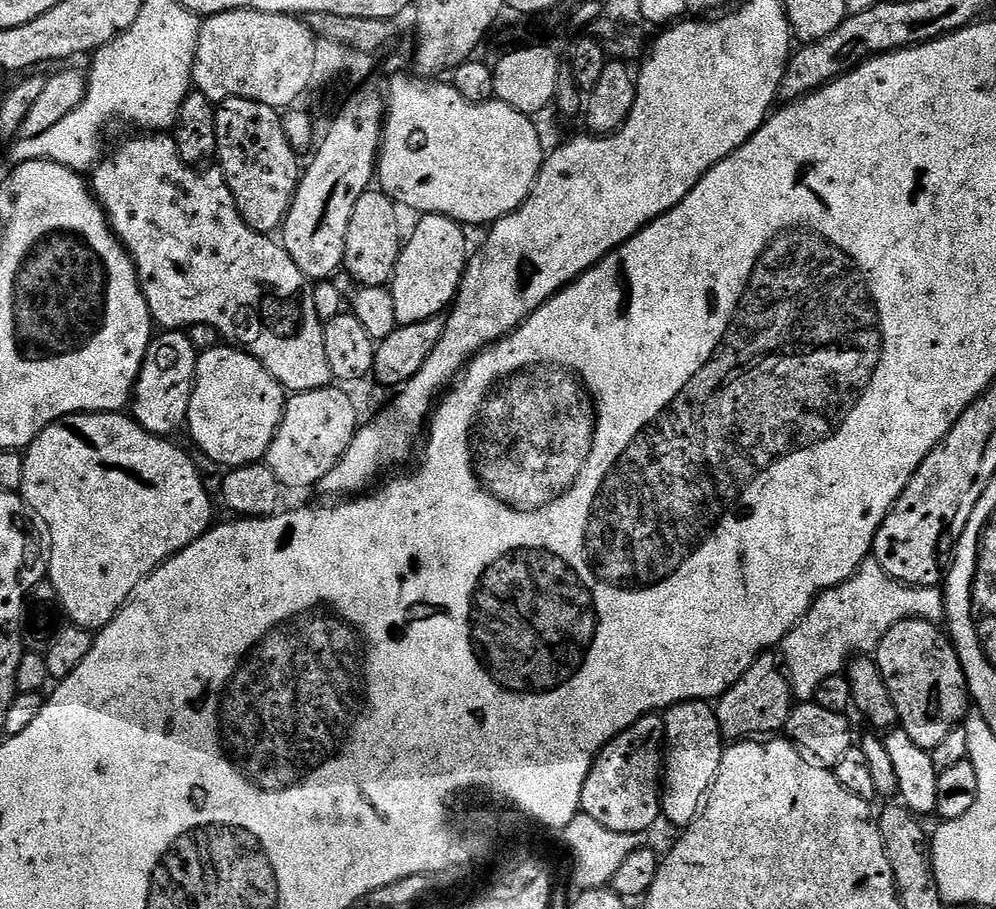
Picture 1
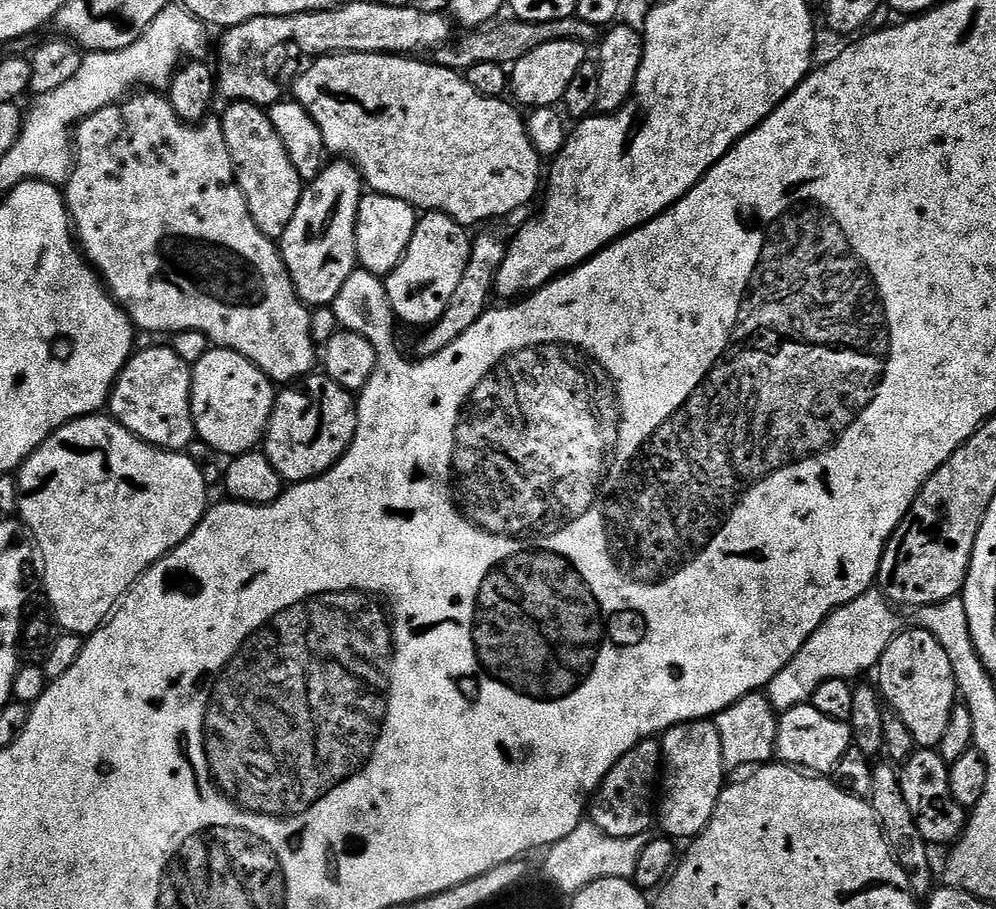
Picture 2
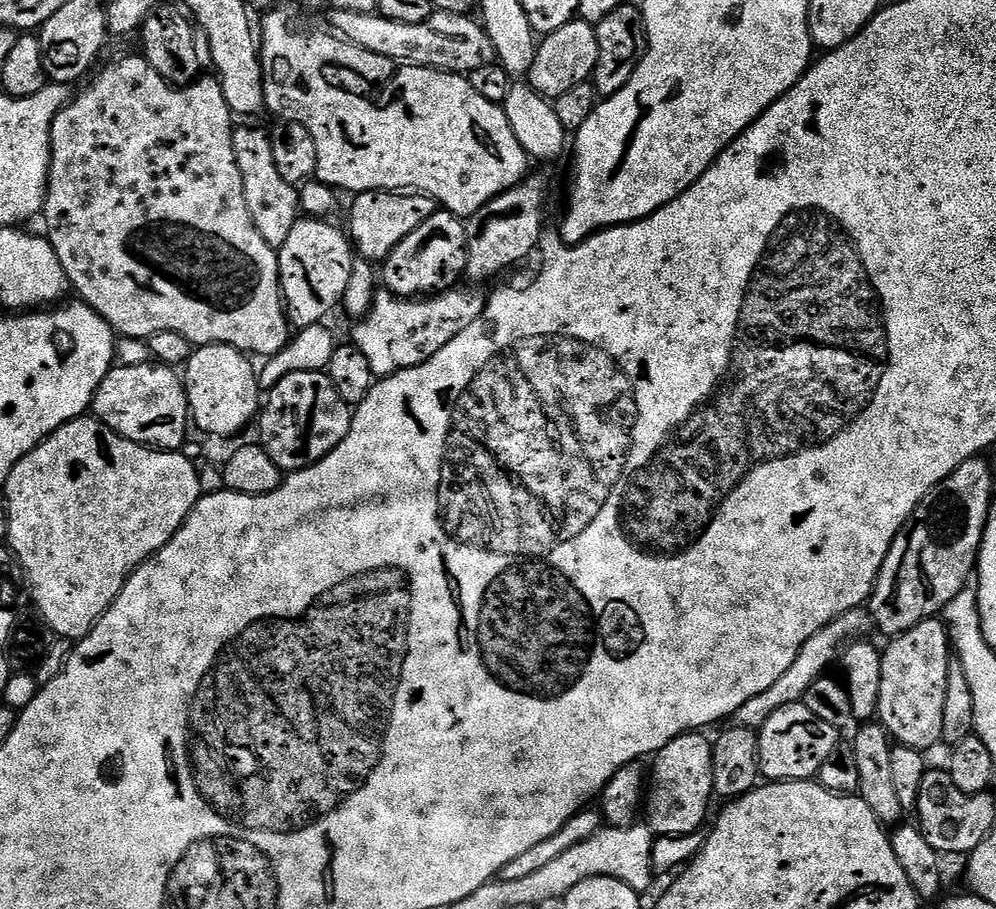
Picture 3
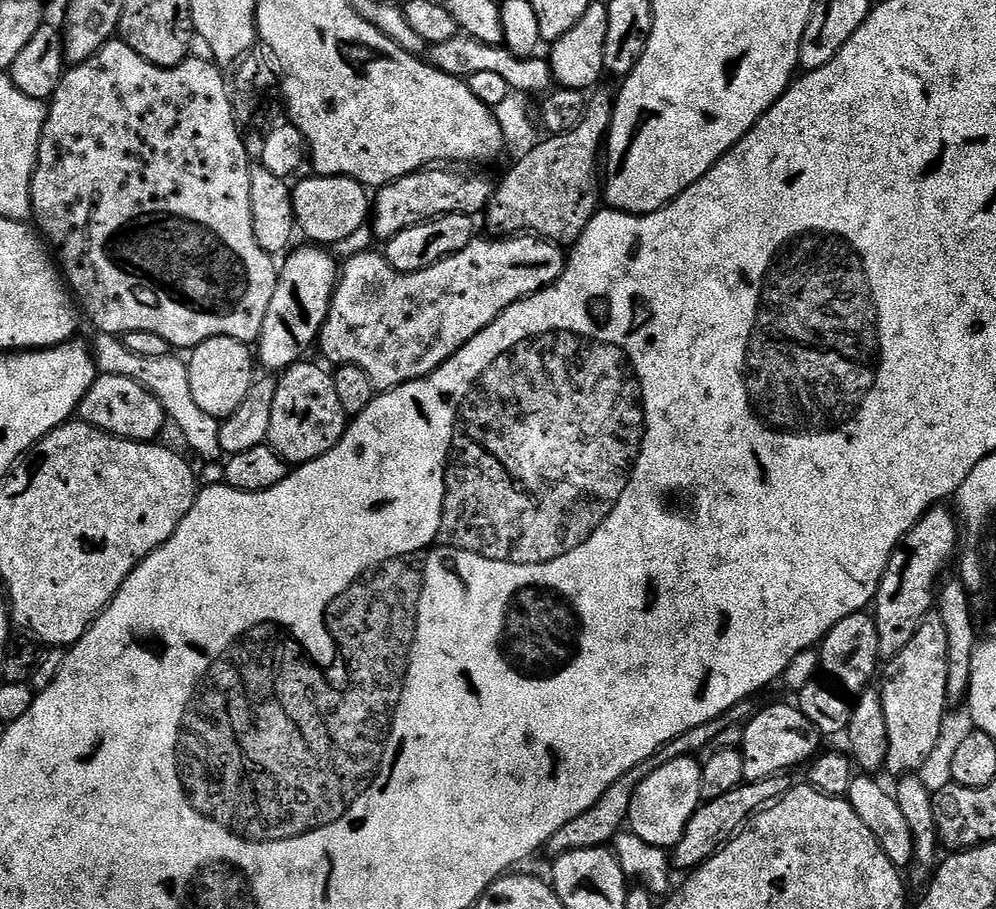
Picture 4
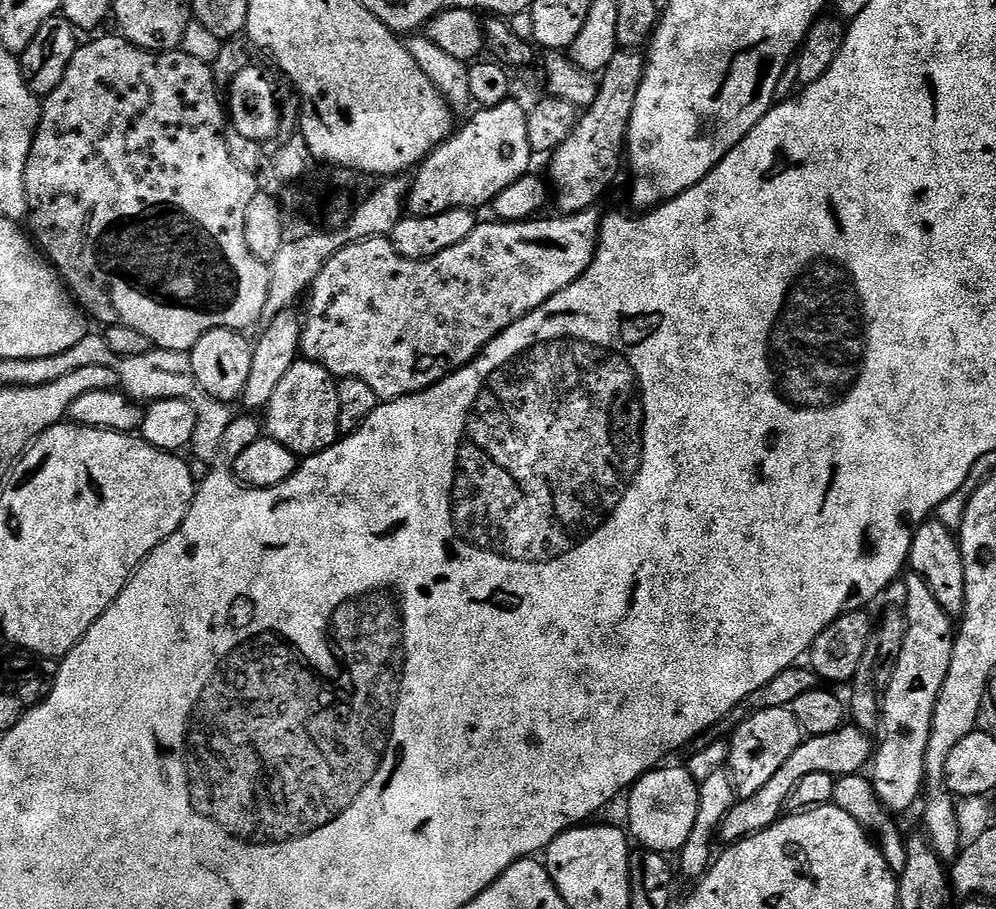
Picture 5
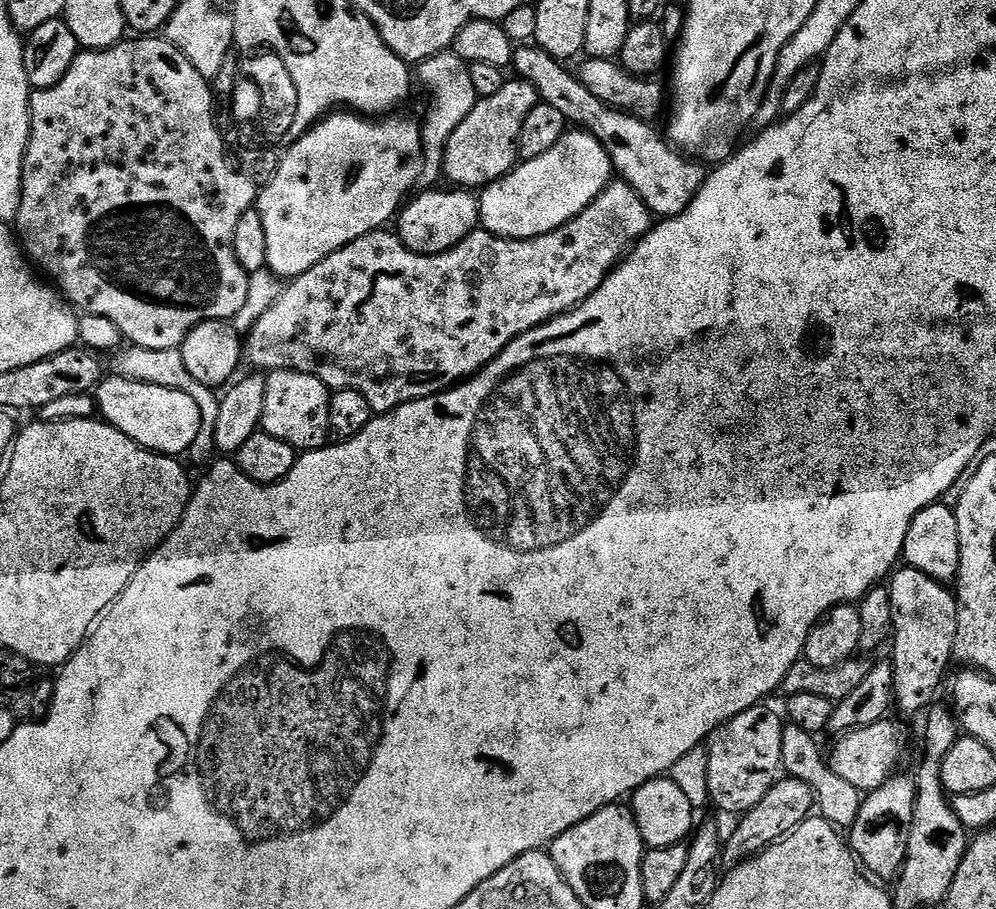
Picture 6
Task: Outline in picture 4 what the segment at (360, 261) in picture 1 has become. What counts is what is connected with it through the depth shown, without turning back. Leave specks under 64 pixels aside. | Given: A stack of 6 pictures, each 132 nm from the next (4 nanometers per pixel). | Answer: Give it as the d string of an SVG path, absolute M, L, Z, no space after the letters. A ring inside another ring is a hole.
M429 166L379 189L375 193L376 201L370 204L370 227L375 239L386 242L410 226L425 224L427 220L436 220L439 216L449 216L451 212L479 217L488 207L494 184L484 176L475 176L472 172L451 172L448 168L451 167Z

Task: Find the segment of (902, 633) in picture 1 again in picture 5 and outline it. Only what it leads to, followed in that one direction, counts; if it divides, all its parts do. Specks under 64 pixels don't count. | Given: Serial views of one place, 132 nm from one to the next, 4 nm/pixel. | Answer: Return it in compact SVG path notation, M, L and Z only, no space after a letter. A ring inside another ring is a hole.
M909 575L908 585L904 588L904 604L902 611L907 622L906 638L902 642L902 650L891 665L892 677L888 680L888 689L882 692L882 733L884 741L879 741L878 751L870 766L870 779L885 808L893 814L912 808L921 799L926 788L926 750L930 746L930 730L934 718L934 706L938 702L938 694L942 690L942 682L946 682L946 670L950 670L952 646L954 643L954 620L938 606L938 598L926 586L921 576Z

